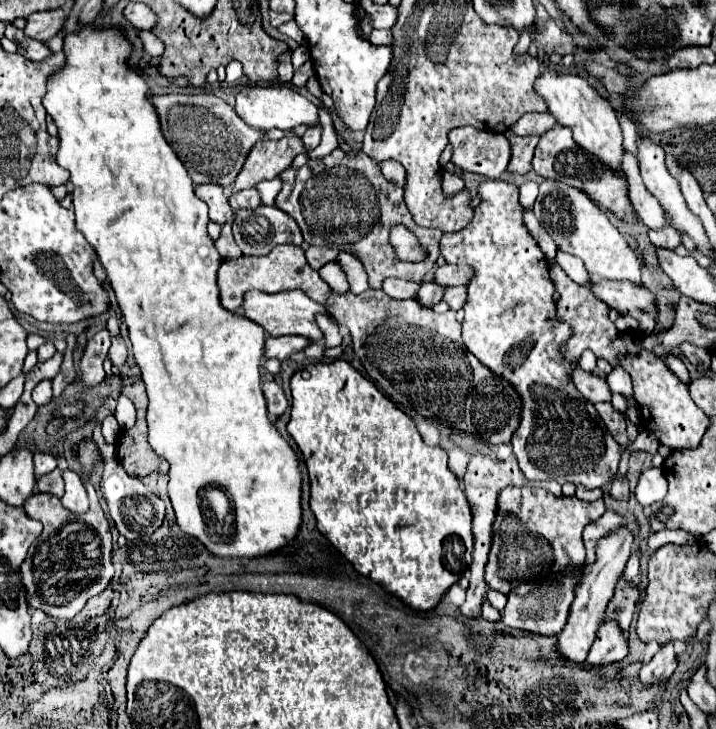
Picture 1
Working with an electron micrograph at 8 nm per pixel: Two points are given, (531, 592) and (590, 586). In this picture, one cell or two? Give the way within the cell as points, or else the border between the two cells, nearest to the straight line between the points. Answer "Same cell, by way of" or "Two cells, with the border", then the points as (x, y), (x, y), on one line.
Two cells, with the border (557, 636), (558, 632), (561, 632), (562, 628), (566, 625), (566, 620), (576, 595), (575, 589), (578, 586), (579, 577)

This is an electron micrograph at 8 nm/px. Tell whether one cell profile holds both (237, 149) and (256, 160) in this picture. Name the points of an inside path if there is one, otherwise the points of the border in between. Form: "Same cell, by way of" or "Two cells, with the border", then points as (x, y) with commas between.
Two cells, with the border (232, 186), (245, 164), (249, 151), (264, 138)

